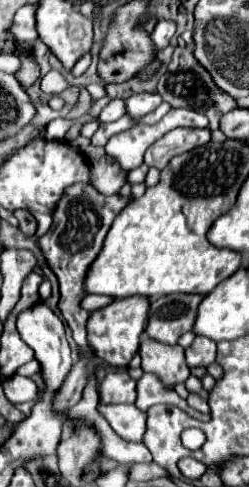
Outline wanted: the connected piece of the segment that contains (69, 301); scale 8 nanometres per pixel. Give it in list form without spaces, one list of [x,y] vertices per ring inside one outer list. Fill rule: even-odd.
[[[77,182],[73,186],[69,186],[61,200],[57,202],[57,208],[53,210],[53,228],[49,228],[49,232],[45,236],[41,236],[37,240],[37,246],[41,248],[49,268],[53,270],[53,274],[59,280],[59,310],[67,322],[67,326],[73,332],[75,342],[81,348],[87,348],[87,330],[85,330],[85,322],[89,318],[89,312],[81,308],[81,298],[83,294],[83,278],[85,272],[89,268],[89,264],[95,260],[95,256],[99,254],[105,234],[111,228],[115,216],[131,202],[131,196],[121,196],[121,194],[113,194],[113,196],[105,196],[101,194],[95,186],[87,184],[87,182]]]

